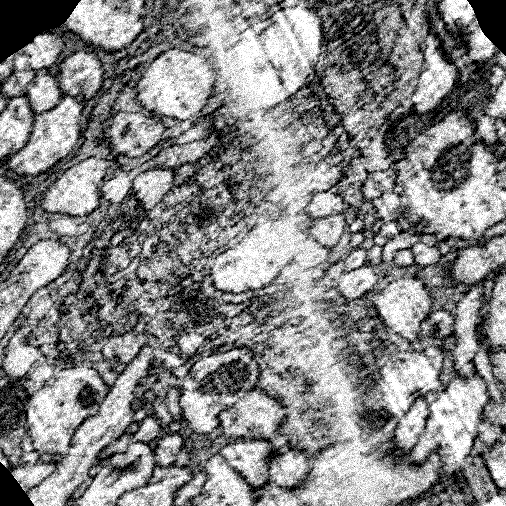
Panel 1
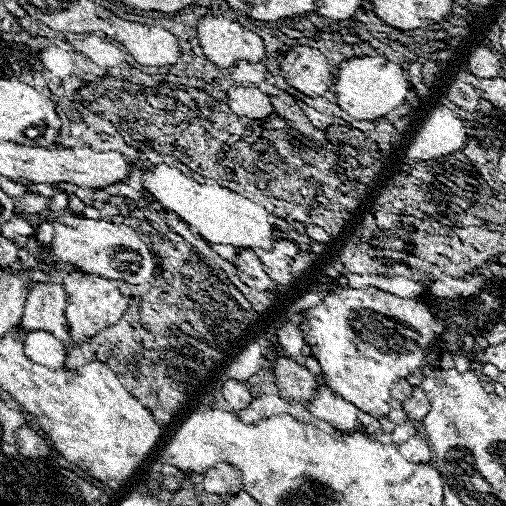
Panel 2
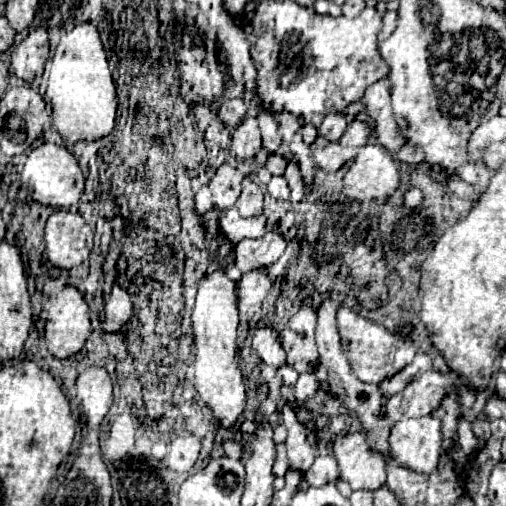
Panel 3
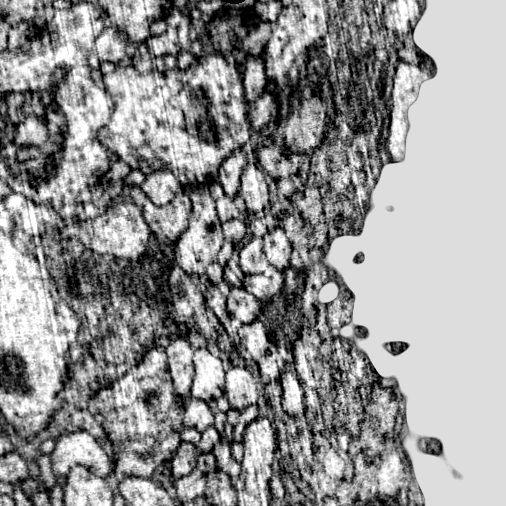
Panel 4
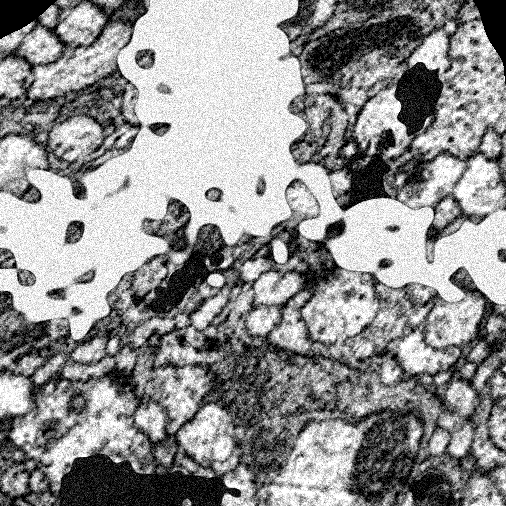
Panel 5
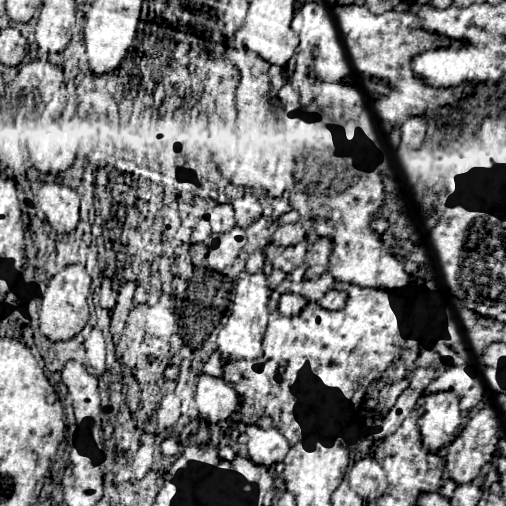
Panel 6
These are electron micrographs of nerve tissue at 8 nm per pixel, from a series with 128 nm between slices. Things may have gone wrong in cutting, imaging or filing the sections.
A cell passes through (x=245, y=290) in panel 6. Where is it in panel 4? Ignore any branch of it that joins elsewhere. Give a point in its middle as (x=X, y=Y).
(x=260, y=440)

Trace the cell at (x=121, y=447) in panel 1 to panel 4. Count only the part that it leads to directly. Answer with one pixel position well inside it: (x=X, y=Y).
(x=219, y=493)

